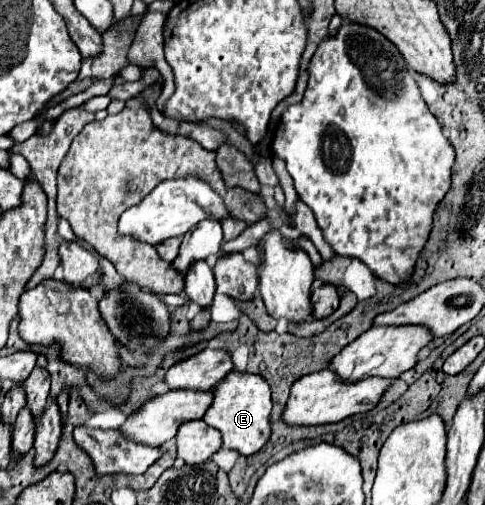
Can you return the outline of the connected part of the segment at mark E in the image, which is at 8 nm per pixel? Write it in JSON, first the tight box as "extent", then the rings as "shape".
{"extent":[204,372,272,456],"shape":[[[230,372],[226,380],[214,390],[214,402],[204,416],[208,426],[214,426],[222,434],[222,446],[236,450],[242,456],[252,456],[262,450],[270,438],[270,412],[272,412],[272,390],[262,376]]]}

